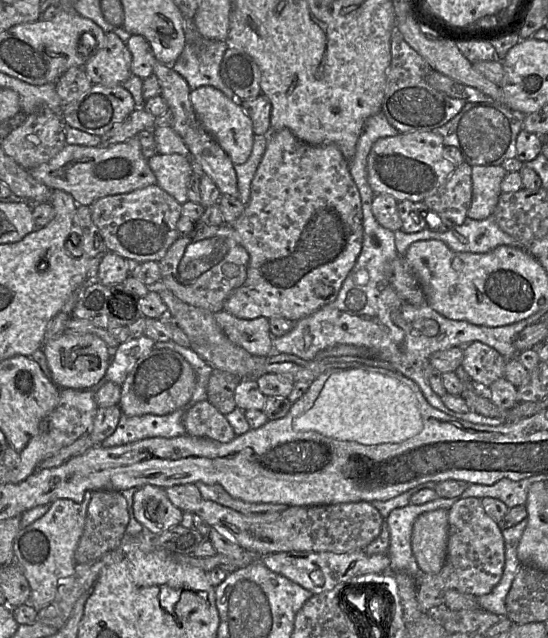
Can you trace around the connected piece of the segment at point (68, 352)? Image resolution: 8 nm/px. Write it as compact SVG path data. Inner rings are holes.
M62 334L43 344L42 350L50 369L50 378L60 389L91 389L102 381L111 362L111 349L97 335Z

